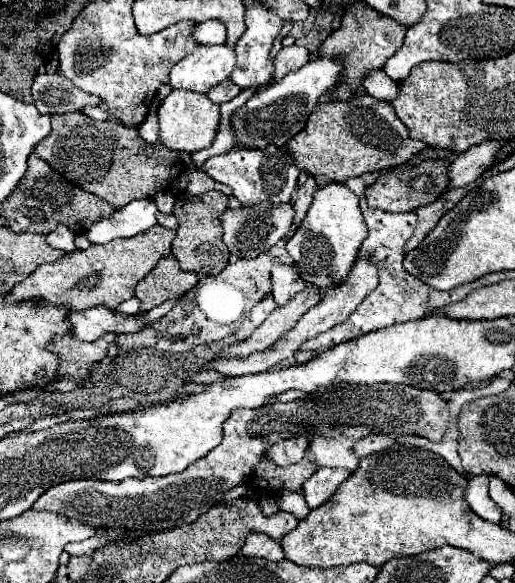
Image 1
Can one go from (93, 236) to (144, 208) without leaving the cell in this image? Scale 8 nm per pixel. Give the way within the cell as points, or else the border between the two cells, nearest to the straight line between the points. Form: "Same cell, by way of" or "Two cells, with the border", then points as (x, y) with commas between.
Same cell, by way of (131, 220)

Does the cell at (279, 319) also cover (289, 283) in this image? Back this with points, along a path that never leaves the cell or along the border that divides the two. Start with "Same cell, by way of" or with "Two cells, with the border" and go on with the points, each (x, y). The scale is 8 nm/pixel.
Two cells, with the border (277, 306), (287, 305), (297, 294), (300, 294), (308, 285)

